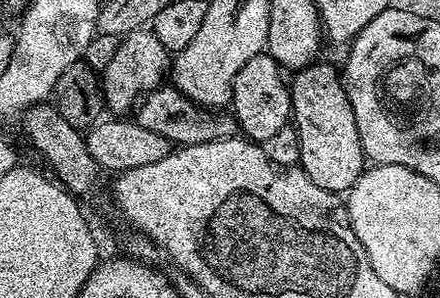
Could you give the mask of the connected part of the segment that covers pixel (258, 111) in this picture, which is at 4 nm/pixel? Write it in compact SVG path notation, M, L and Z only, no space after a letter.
M268 52L247 59L247 64L235 75L231 112L237 119L237 128L248 140L267 143L279 129L290 124L293 104L289 98L289 85L283 78L283 70Z

